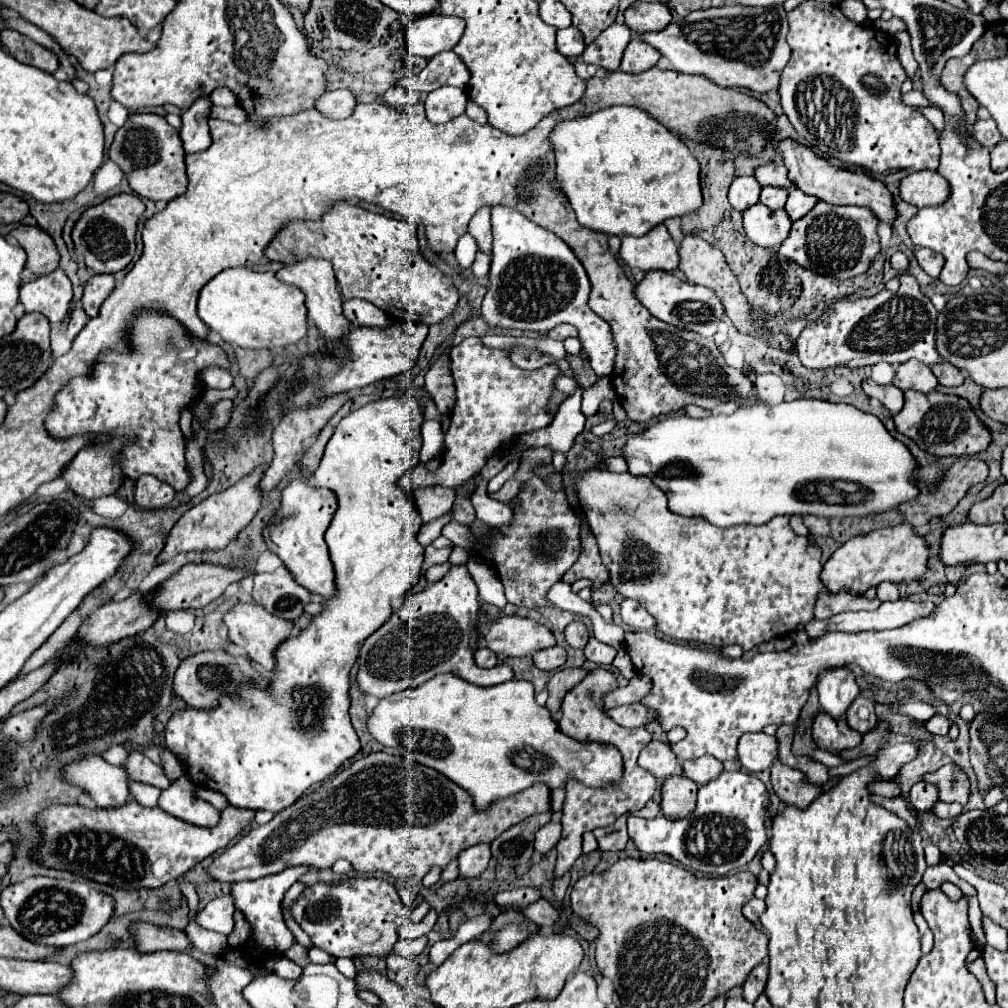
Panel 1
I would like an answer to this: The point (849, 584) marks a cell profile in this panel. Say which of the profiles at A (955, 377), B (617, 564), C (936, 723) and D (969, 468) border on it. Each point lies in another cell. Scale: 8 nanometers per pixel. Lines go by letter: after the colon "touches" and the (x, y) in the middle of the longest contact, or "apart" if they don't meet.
A: apart
B: touches (822, 580)
C: apart
D: touches (912, 524)

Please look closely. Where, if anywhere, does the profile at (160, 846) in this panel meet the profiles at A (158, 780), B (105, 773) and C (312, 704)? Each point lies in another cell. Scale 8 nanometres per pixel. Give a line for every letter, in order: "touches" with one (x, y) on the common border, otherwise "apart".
A: apart
B: touches (112, 807)
C: touches (243, 808)

